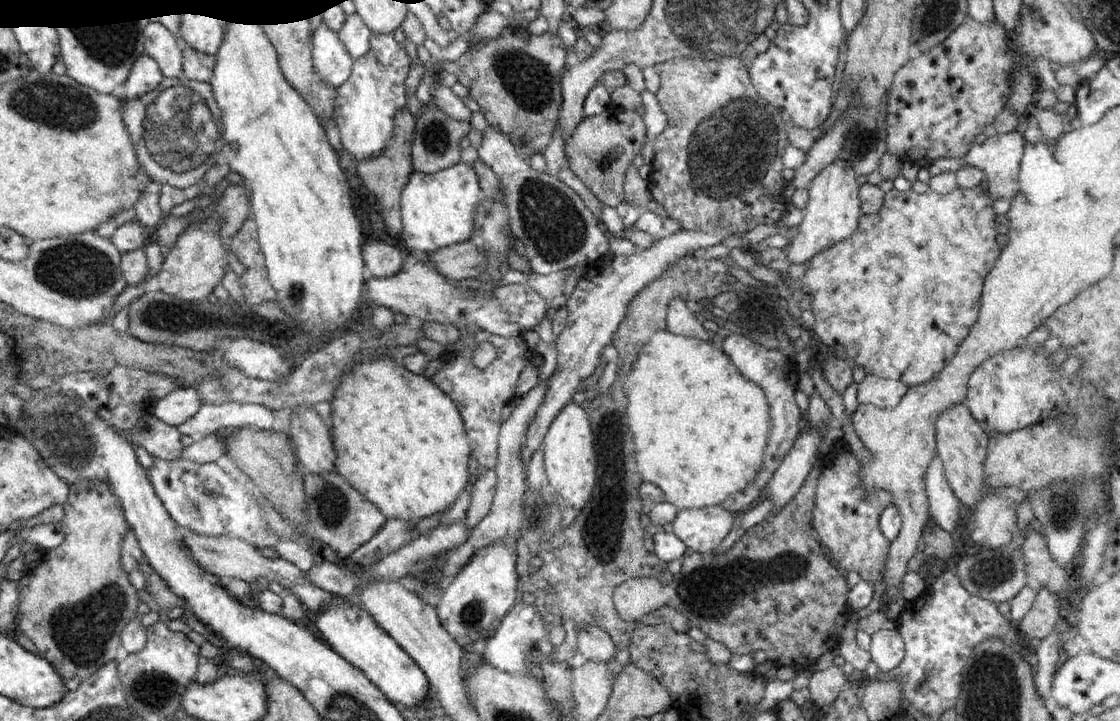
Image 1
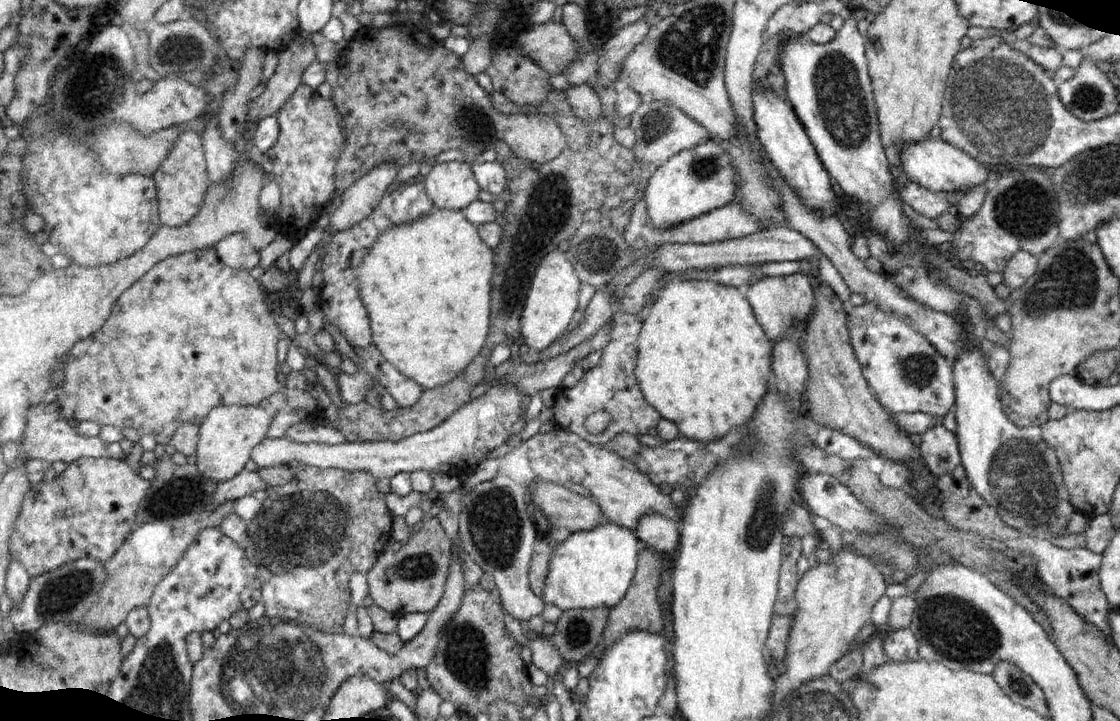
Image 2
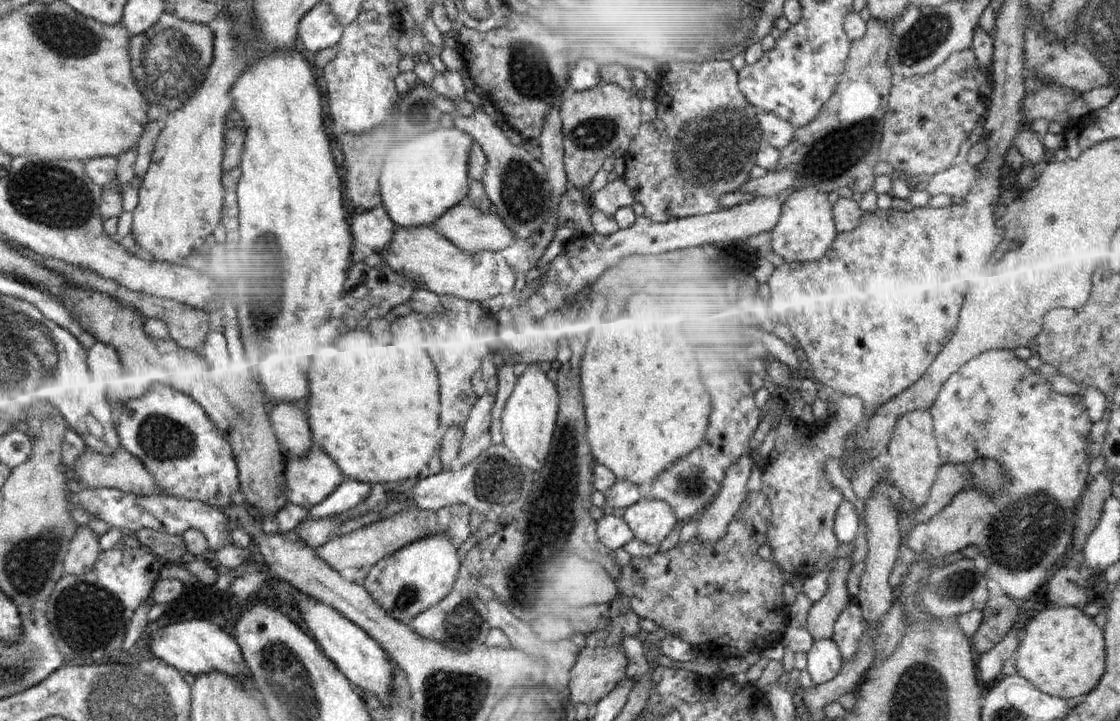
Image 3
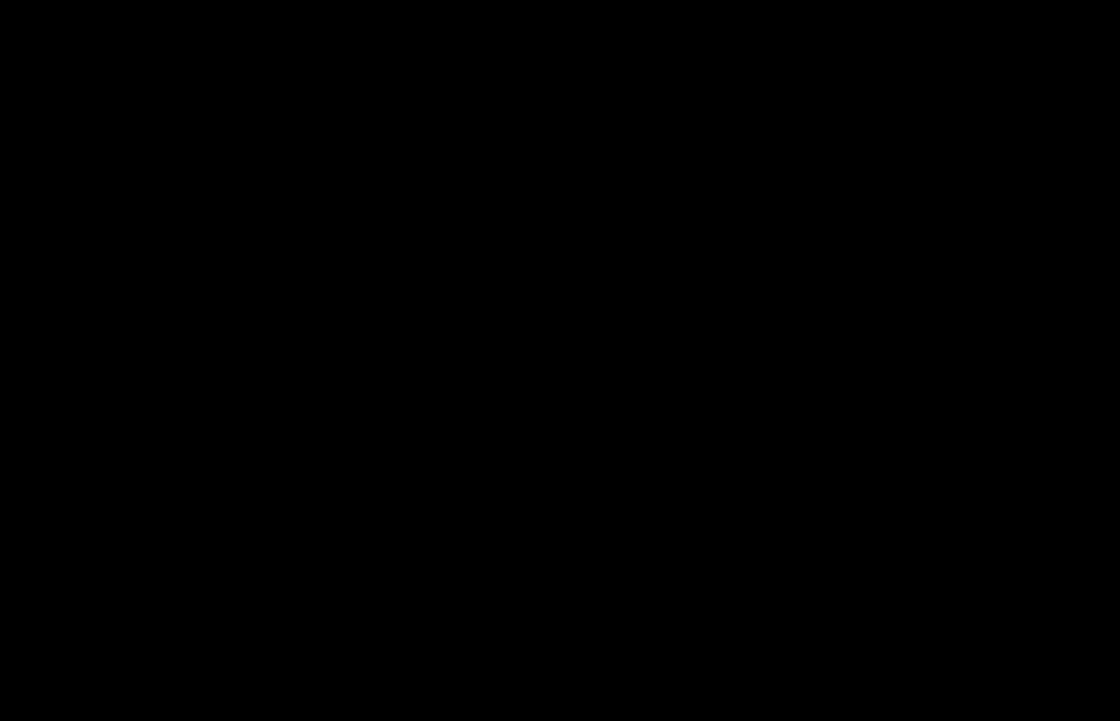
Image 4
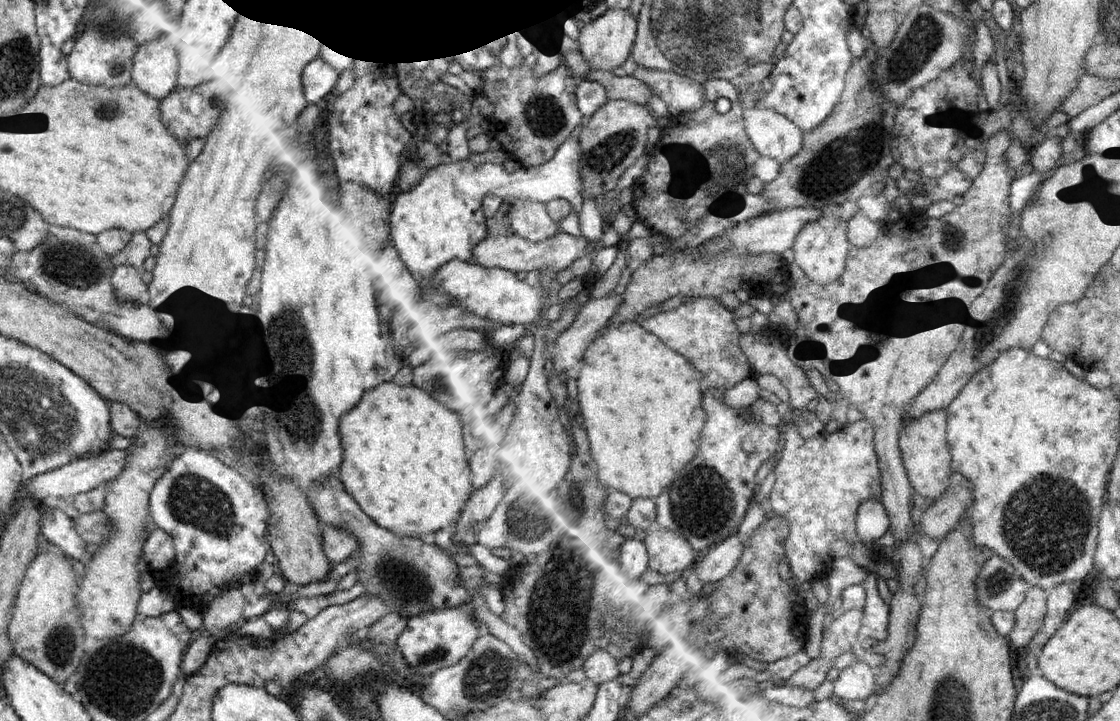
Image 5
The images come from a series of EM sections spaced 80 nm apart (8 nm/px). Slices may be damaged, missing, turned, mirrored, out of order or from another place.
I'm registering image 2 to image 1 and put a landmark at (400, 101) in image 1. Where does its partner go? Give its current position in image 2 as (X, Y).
(595, 686)

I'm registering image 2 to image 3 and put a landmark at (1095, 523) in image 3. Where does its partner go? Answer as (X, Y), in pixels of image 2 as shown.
(22, 80)

